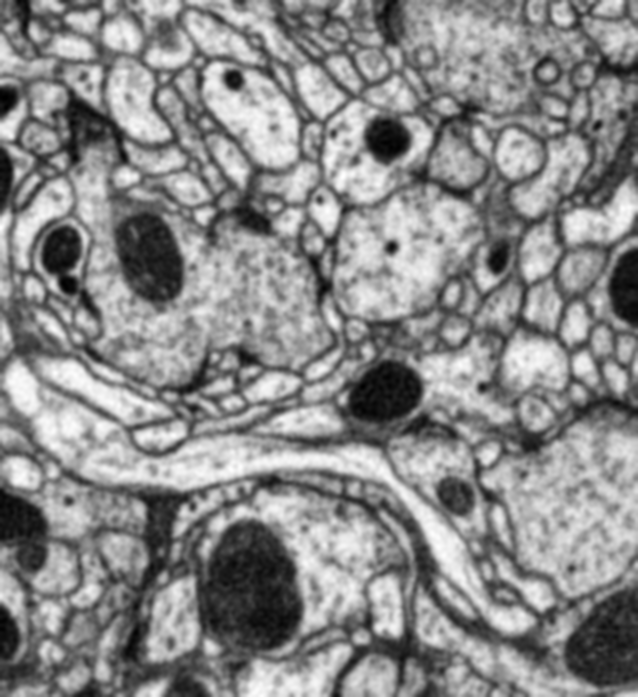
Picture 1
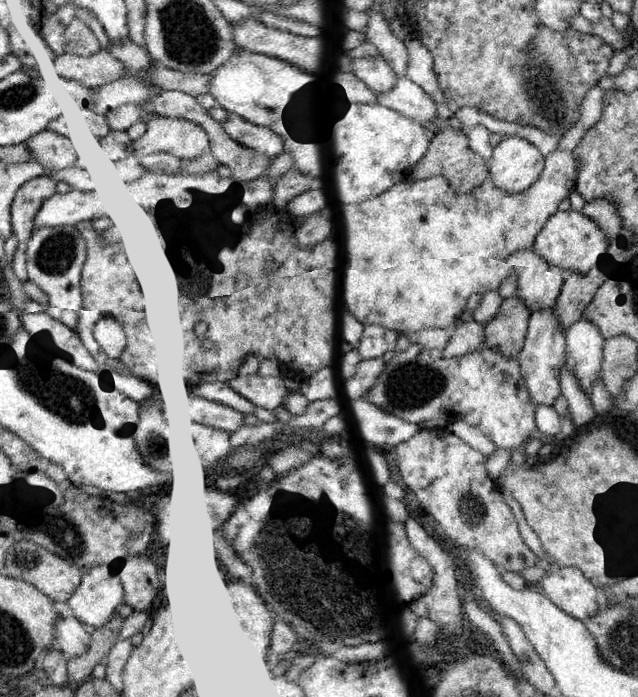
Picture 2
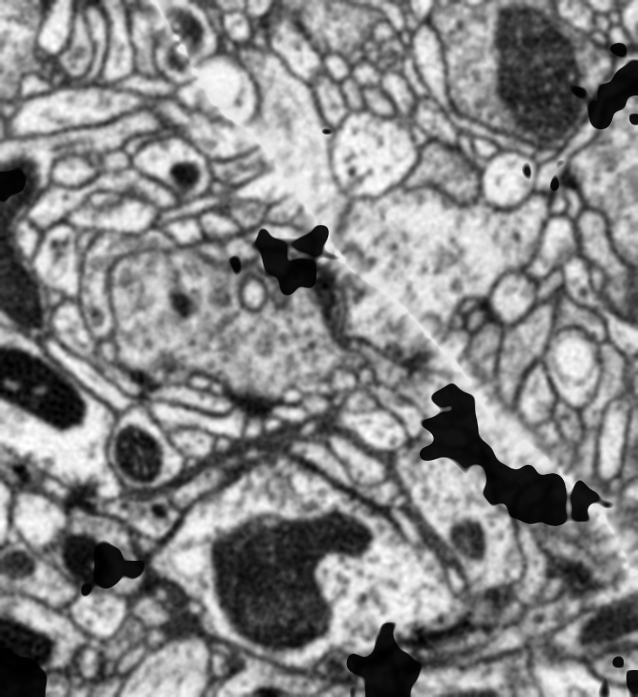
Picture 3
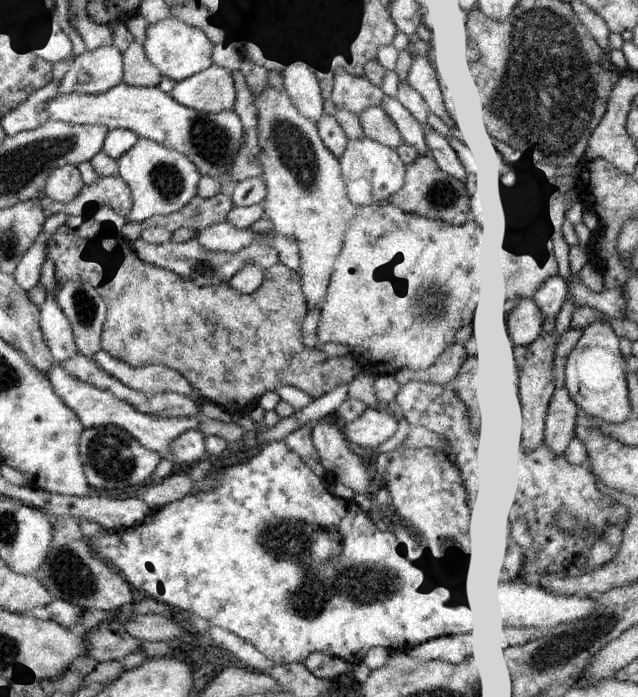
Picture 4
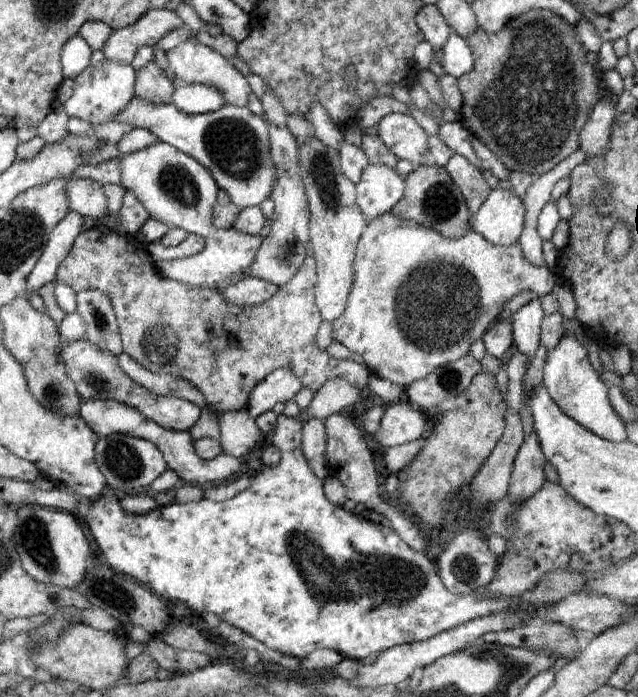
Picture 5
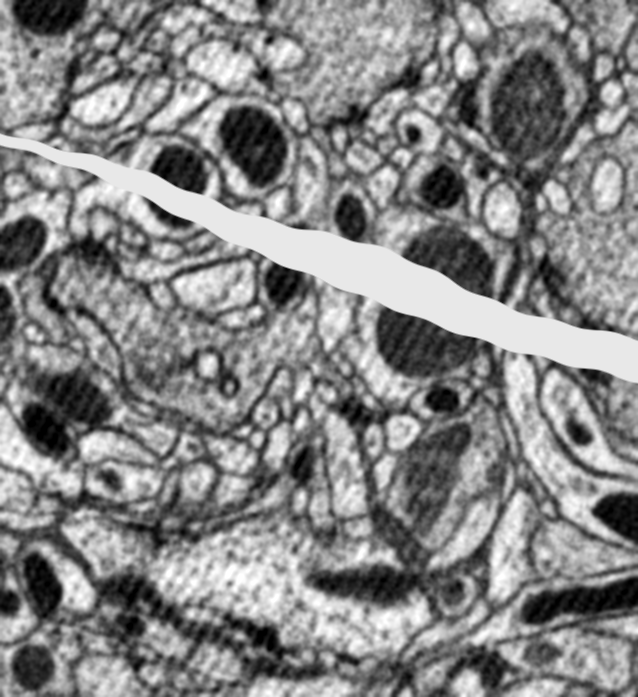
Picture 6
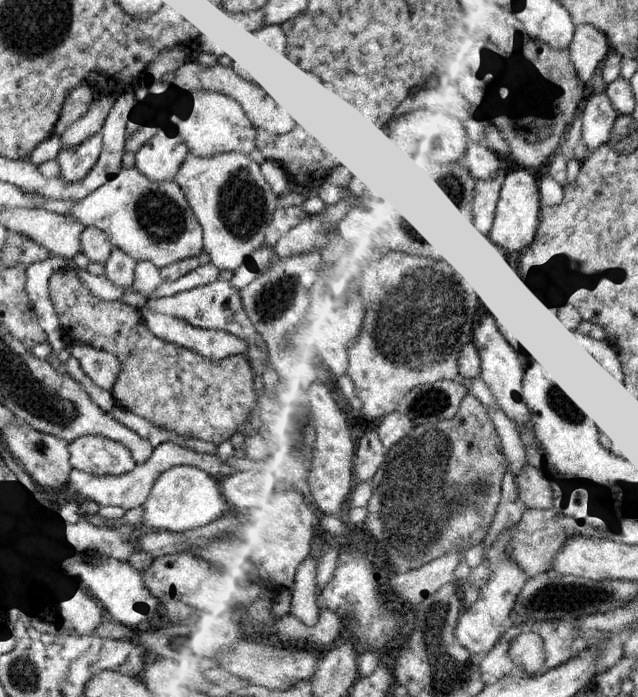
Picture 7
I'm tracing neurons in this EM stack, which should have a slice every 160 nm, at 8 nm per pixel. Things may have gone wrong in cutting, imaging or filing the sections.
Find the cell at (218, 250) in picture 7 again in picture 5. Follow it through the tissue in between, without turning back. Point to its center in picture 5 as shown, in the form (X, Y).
(234, 143)

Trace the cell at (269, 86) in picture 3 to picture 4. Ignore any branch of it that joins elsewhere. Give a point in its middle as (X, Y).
(306, 196)

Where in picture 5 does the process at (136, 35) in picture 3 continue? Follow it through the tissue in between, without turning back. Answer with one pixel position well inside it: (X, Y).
(152, 83)

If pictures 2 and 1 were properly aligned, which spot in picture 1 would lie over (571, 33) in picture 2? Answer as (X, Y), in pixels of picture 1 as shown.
(574, 37)

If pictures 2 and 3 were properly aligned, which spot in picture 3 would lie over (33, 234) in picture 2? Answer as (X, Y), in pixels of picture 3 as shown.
(45, 238)

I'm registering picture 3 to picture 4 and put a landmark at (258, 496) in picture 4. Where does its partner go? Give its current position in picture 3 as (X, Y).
(270, 501)

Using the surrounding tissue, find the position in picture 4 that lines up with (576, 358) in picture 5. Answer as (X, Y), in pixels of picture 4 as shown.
(596, 356)

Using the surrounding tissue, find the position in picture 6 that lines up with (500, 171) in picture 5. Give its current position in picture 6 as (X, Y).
(505, 157)

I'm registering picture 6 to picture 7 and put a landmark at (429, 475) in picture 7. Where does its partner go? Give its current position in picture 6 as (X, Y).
(439, 474)

